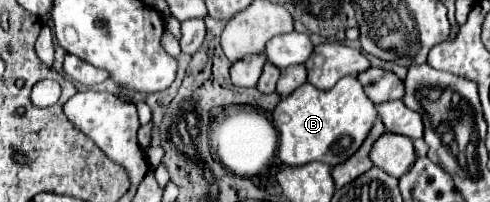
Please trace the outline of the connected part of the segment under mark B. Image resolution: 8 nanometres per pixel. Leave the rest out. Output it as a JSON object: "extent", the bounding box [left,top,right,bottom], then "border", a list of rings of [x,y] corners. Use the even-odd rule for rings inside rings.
{"extent":[273,76,377,166],"border":[[[345,76],[335,88],[323,92],[311,84],[299,86],[283,98],[273,110],[273,124],[279,130],[279,158],[287,166],[303,166],[313,160],[337,166],[349,160],[365,142],[377,118],[375,104],[367,98],[361,82],[355,76]]]}

